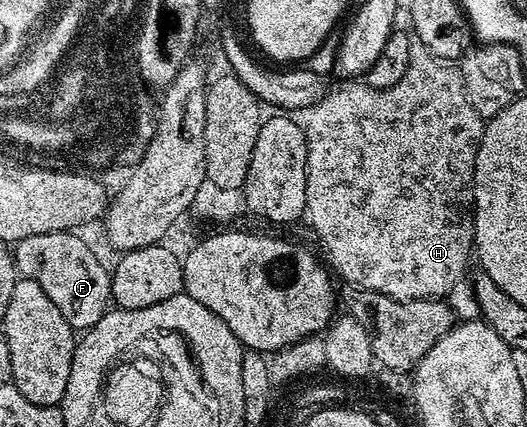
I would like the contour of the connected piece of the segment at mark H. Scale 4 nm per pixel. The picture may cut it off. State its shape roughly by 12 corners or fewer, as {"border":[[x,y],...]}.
{"border":[[413,40],[329,88],[306,221],[343,280],[447,298],[485,118]]}

